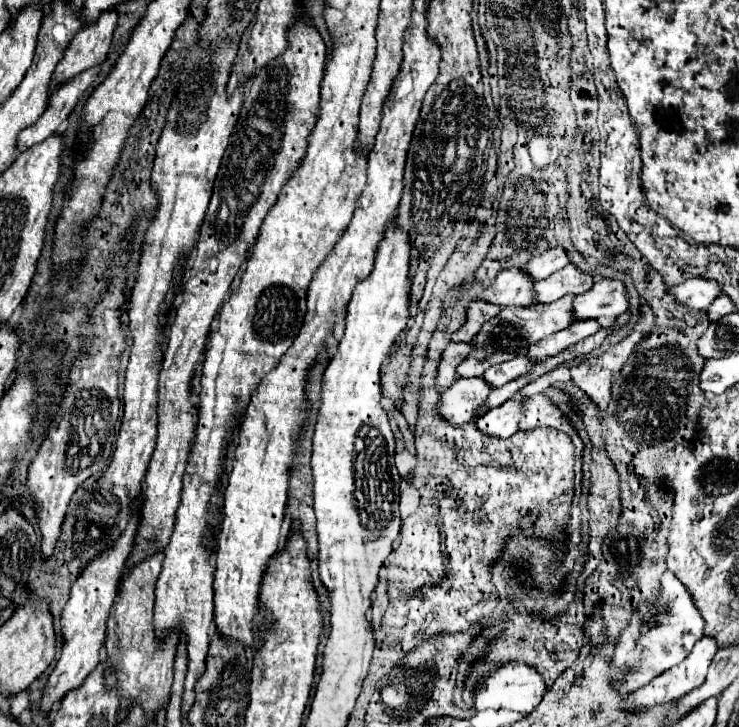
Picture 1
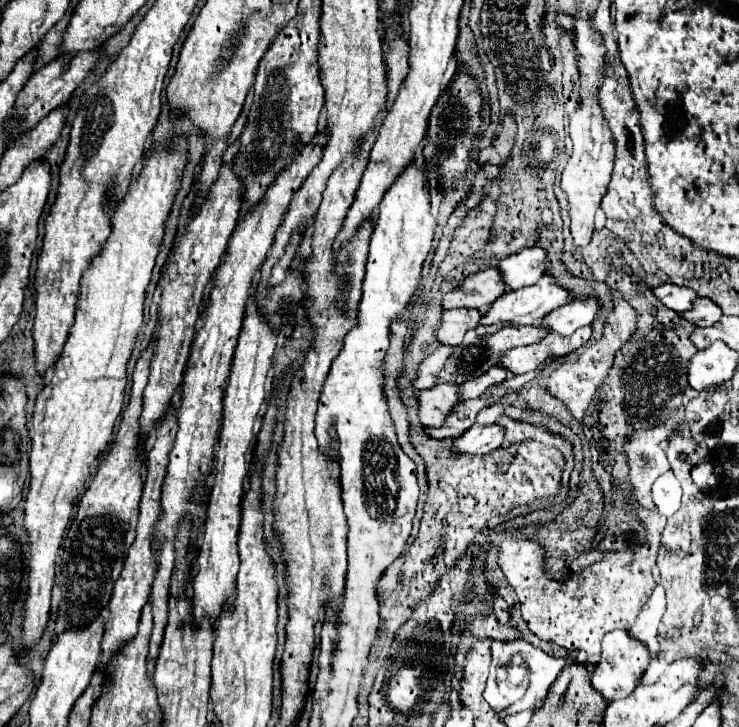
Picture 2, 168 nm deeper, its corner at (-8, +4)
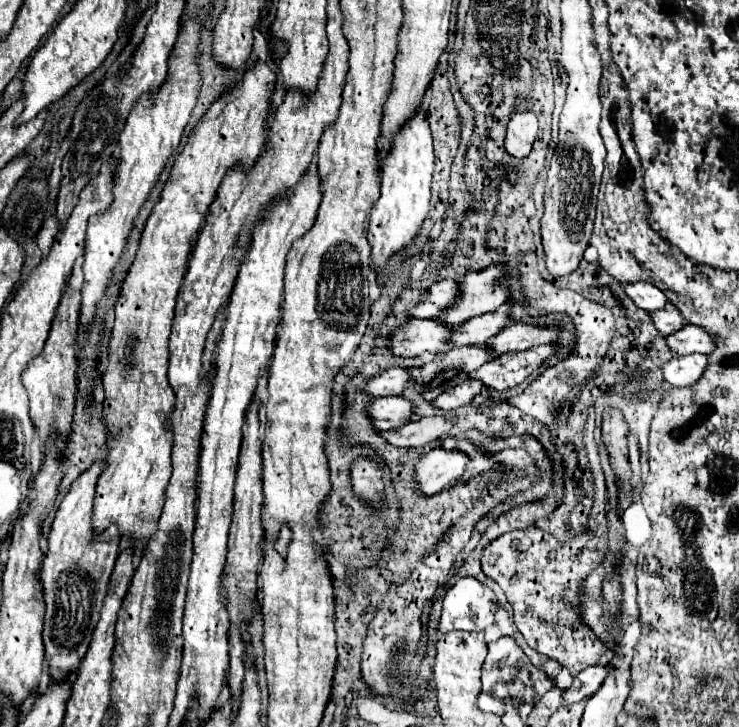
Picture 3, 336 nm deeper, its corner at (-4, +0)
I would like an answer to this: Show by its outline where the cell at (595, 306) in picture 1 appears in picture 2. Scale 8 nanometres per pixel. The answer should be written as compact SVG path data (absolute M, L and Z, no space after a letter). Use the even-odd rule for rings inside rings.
M589 298L589 300L573 300L557 310L551 310L543 320L541 326L545 326L553 334L569 336L581 326L589 326L595 314L599 312L599 304Z

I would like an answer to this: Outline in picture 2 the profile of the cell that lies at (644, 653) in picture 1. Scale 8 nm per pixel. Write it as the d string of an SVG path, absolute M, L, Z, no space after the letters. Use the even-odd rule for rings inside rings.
M613 630L613 632L605 634L605 638L603 638L603 652L591 674L591 686L609 702L621 700L637 688L639 676L649 666L649 662L651 662L651 654L643 642L631 638L629 632L625 632L625 630Z

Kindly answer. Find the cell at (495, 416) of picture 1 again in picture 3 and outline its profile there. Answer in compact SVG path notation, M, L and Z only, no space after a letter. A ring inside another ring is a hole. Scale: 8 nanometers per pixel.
M433 448L415 466L417 484L421 494L435 494L445 486L453 484L467 468L471 458L461 450Z

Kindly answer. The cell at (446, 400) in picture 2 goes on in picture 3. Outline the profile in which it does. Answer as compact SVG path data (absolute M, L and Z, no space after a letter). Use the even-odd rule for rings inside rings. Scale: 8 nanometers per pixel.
M403 396L375 398L369 406L369 416L373 418L373 426L381 432L399 430L413 416L413 402Z

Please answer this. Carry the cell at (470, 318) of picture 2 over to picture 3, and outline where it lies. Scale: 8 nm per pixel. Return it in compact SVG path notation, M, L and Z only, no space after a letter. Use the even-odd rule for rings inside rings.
M411 318L405 326L393 332L389 348L397 356L423 356L423 352L439 354L451 348L453 328L445 326L445 322L431 318L419 320Z

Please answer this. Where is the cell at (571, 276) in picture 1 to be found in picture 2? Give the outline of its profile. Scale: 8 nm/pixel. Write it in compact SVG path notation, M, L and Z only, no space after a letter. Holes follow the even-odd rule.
M541 276L541 280L533 286L505 292L497 302L489 306L489 310L481 318L481 326L491 326L501 322L509 322L513 326L531 326L541 322L551 310L571 302L573 294L561 286L555 286L549 276Z

